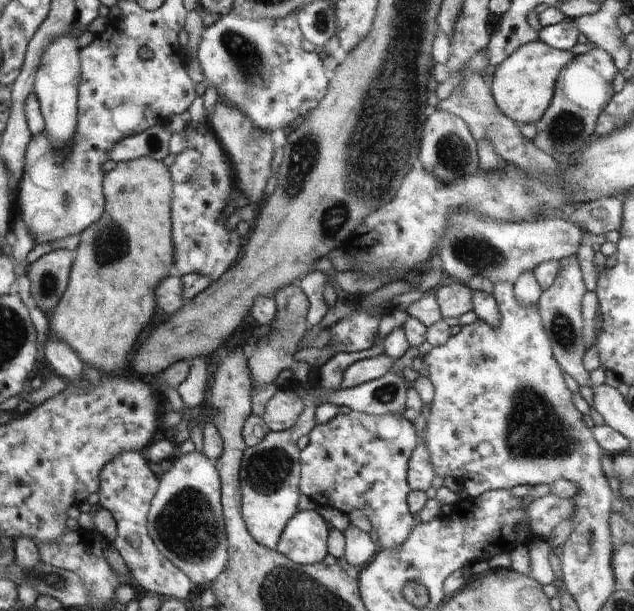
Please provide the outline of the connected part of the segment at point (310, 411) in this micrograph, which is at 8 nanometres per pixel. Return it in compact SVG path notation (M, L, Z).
M301 384L301 397L305 402L304 411L297 423L289 429L281 432L270 430L269 433L254 446L245 449L244 457L240 464L240 486L243 498L243 516L247 523L248 531L270 550L277 550L279 537L291 520L291 515L297 511L299 501L299 449L297 439L305 433L312 431L315 423L315 409L329 401L329 395L337 393L339 389L325 389L320 384L315 387Z

